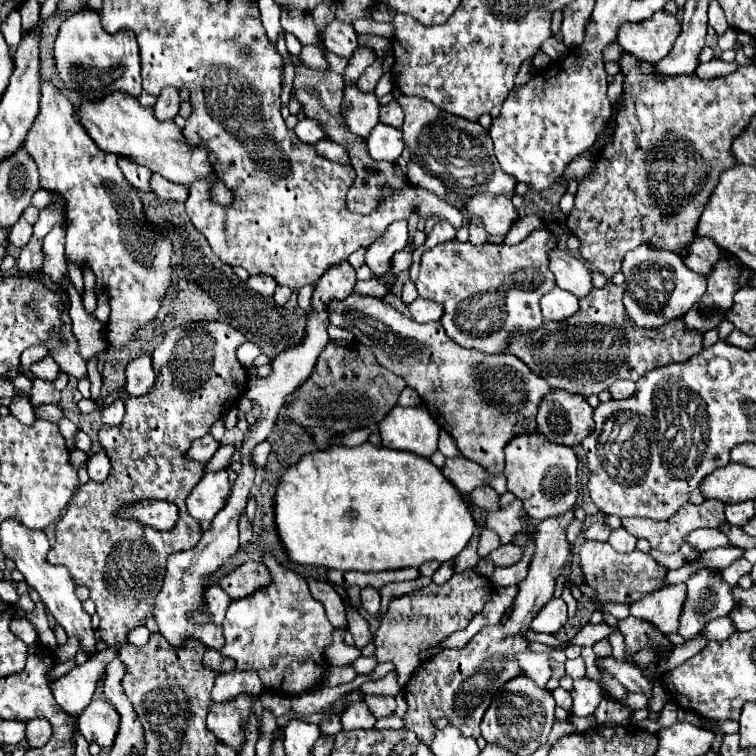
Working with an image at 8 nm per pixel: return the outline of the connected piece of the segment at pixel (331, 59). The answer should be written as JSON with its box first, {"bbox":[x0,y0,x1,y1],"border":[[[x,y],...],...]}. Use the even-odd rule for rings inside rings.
{"bbox":[326,51,348,75],"border":[[[326,51],[326,55],[328,55],[328,65],[330,65],[330,69],[338,74],[343,75],[347,67],[348,60],[346,58],[334,55],[334,53],[330,53],[330,51]]]}

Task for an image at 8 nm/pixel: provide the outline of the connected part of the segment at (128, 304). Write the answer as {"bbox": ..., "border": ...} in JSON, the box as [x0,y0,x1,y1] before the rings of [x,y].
{"bbox":[26,81,172,349],"border":[[[42,81],[42,97],[40,97],[40,113],[28,131],[26,149],[38,165],[40,171],[40,185],[58,193],[64,199],[64,215],[66,215],[66,263],[74,263],[78,269],[92,269],[96,277],[96,295],[102,291],[108,293],[110,305],[110,319],[104,331],[110,349],[120,349],[128,345],[140,329],[148,323],[156,321],[158,311],[162,307],[162,299],[170,289],[172,281],[172,241],[160,239],[160,243],[148,243],[142,235],[148,227],[148,219],[144,215],[144,203],[136,197],[134,187],[124,179],[122,171],[118,169],[118,157],[112,153],[104,153],[96,147],[96,143],[84,133],[82,125],[76,119],[74,105],[66,99],[66,95],[52,85],[50,81]]]}

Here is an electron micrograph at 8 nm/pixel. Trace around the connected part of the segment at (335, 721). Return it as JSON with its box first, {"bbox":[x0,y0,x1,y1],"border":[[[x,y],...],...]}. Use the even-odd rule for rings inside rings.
{"bbox":[320,713,340,735],"border":[[[340,713],[326,719],[324,723],[320,723],[320,731],[326,733],[326,735],[336,735],[340,731]]]}

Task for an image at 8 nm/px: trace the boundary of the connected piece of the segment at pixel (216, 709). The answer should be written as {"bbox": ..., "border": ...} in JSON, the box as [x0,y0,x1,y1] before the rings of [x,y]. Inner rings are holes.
{"bbox":[206,699,254,753],"border":[[[252,699],[248,701],[230,701],[230,703],[214,703],[210,707],[206,727],[216,735],[216,739],[228,747],[232,747],[236,753],[242,753],[242,747],[246,743],[246,727],[248,719],[254,713]]]}

